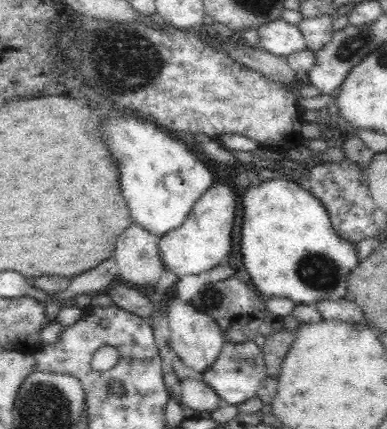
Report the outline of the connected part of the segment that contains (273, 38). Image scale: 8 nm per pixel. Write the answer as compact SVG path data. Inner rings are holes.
M282 19L262 24L258 31L258 47L274 56L290 56L307 48L301 31Z

